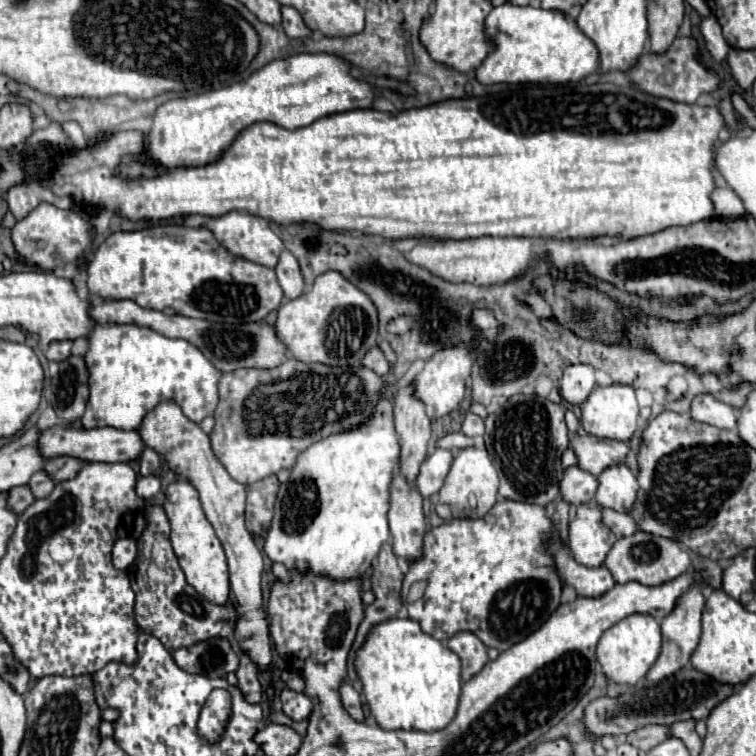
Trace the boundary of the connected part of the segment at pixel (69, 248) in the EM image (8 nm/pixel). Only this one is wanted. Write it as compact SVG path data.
M40 204L18 220L12 228L12 242L16 252L30 264L36 264L44 270L54 270L56 266L74 262L82 256L82 252L90 246L90 240L94 238L94 224L86 222L74 208L60 210L54 208L54 204Z

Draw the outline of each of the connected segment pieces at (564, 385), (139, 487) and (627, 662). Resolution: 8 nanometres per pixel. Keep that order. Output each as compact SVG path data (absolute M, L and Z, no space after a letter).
M574 364L566 368L566 372L560 378L560 396L572 406L580 406L582 402L586 402L594 388L594 368L590 368L588 364Z
M140 476L138 484L136 484L136 492L138 492L138 496L150 500L160 490L160 484L162 482L158 476Z
M632 614L602 634L598 648L596 648L596 658L608 680L612 680L616 684L634 686L644 680L646 672L656 662L656 658L660 654L660 644L662 644L660 624L652 616Z

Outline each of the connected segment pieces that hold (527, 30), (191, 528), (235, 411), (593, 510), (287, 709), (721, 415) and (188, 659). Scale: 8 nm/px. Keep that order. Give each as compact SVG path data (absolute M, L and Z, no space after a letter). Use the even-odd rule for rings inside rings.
M504 4L490 10L484 28L494 50L476 68L480 84L566 84L598 70L598 48L562 12Z
M176 480L166 488L166 502L164 512L172 526L172 546L178 556L180 568L186 574L186 582L196 588L198 594L202 594L206 600L214 604L226 604L228 592L230 592L230 580L228 580L228 564L224 556L224 548L220 540L214 534L212 524L206 520L204 510L198 500L198 492L190 482Z
M288 358L278 368L240 368L240 370L234 370L234 372L226 372L222 376L218 388L220 388L220 402L218 402L218 408L214 412L216 426L214 426L212 434L210 434L210 438L212 438L212 450L214 450L216 458L224 464L224 468L228 470L228 474L234 480L238 480L240 484L252 484L252 482L262 480L262 478L266 478L270 474L278 474L282 468L292 468L294 466L294 460L298 460L298 456L310 444L314 444L318 440L324 440L326 436L332 436L332 434L338 434L338 432L348 432L350 428L360 428L376 412L378 400L382 400L382 378L378 374L374 374L372 370L364 368L364 366L358 366L358 368L338 368L336 366L334 368L334 366L326 366L326 364L304 364L304 362L298 362L294 358Z
M594 502L580 504L570 520L570 548L584 566L602 566L616 536L602 522L602 508Z
M284 688L280 698L282 698L284 714L290 716L292 720L306 720L314 710L314 702L302 692L294 692L290 688Z
M702 394L696 396L692 402L692 410L690 410L692 418L716 428L726 428L726 430L734 430L736 428L736 410L716 398L712 398L710 394Z
M226 638L198 642L190 648L176 650L172 656L184 672L198 672L210 678L224 678L228 672L238 670L238 656Z

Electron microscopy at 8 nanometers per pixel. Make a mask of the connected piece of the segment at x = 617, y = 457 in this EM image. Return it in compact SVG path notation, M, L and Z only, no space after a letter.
M578 436L572 438L570 444L578 456L578 466L594 476L600 476L614 464L624 464L630 452L628 444L624 442L604 440L596 436Z

